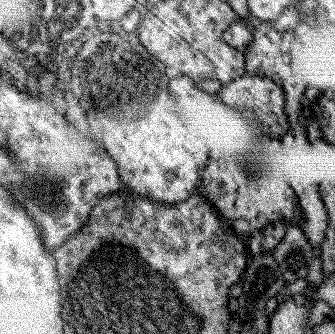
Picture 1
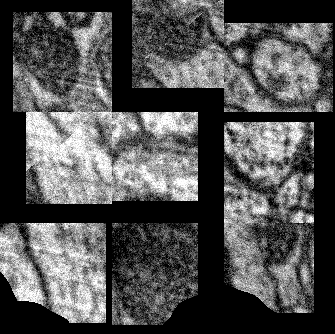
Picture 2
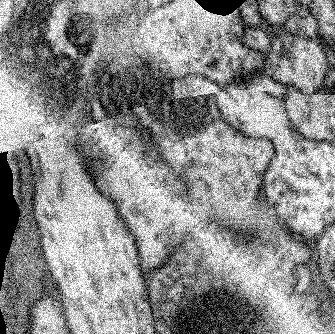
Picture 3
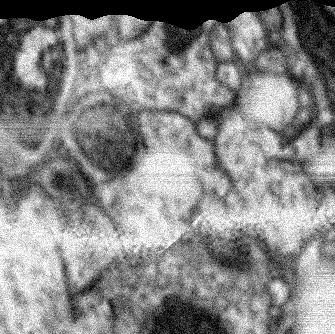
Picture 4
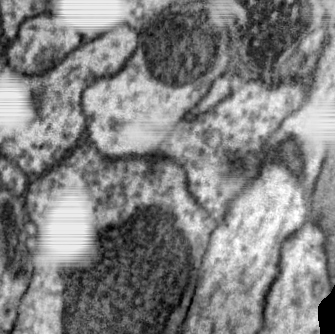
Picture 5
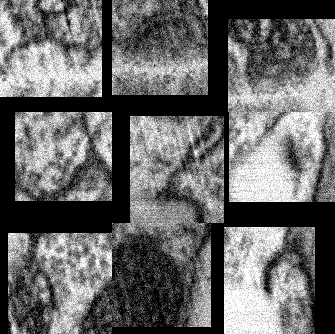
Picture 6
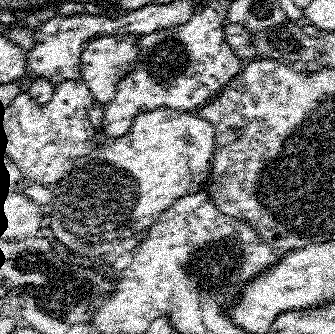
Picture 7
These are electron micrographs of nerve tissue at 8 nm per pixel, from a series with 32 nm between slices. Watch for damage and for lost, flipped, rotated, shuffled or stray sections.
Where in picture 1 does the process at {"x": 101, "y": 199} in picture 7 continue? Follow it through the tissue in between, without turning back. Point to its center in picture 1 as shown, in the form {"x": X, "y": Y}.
{"x": 132, "y": 114}

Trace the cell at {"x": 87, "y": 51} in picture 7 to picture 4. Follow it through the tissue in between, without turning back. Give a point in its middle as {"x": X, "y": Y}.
{"x": 251, "y": 153}

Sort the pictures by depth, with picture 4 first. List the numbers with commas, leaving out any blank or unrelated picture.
4, 3, 2, 6, 5, 1, 7

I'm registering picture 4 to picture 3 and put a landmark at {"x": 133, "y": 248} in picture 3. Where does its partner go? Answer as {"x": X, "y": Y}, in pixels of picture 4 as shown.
{"x": 59, "y": 269}

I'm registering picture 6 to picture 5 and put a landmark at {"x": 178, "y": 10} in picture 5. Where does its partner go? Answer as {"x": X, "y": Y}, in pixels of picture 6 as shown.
{"x": 160, "y": 20}

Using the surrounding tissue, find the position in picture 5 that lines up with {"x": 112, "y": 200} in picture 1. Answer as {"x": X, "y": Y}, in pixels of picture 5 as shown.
{"x": 169, "y": 162}

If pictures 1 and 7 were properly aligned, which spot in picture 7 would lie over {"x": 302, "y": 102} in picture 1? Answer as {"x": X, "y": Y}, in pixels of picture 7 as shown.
{"x": 104, "y": 17}

